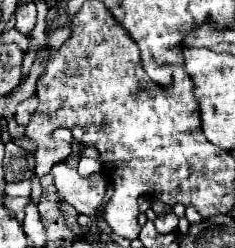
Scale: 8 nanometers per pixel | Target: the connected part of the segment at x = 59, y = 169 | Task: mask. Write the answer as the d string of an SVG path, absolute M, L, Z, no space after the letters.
M56 162L52 166L52 176L58 196L68 204L72 204L80 214L92 216L96 208L102 204L106 188L104 174L96 172L82 178L74 168L68 168L64 162Z

